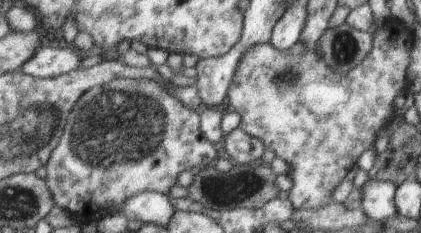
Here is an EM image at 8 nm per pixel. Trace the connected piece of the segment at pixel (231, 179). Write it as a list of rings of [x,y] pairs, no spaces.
[[[235,163],[229,172],[216,170],[215,165],[208,165],[206,169],[199,169],[194,172],[194,181],[190,183],[188,193],[190,198],[198,201],[199,207],[208,207],[210,209],[236,209],[248,208],[258,209],[270,199],[279,196],[280,189],[275,185],[276,175],[272,171],[270,164],[257,163],[238,164]]]

